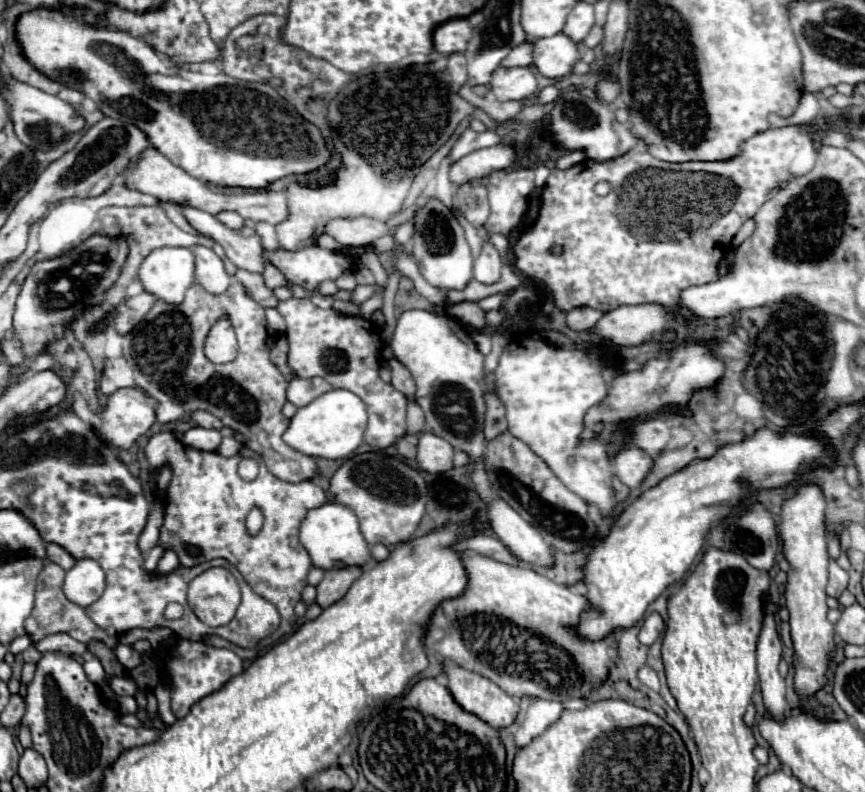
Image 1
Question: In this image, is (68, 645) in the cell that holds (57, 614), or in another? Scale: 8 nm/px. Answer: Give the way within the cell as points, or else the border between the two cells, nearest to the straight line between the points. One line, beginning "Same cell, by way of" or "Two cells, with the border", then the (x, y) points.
Two cells, with the border (33, 643), (39, 642), (50, 634), (66, 633), (78, 642), (83, 643), (83, 645), (87, 645)

